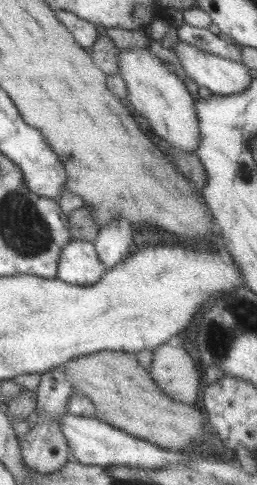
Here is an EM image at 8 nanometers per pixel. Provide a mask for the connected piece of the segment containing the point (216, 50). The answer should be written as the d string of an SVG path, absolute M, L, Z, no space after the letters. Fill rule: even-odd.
M183 23L178 29L179 42L194 45L201 51L208 51L213 55L220 55L227 59L235 60L239 56L240 47L219 39L215 33L211 33L207 28L201 29L201 27L193 27L193 25Z

